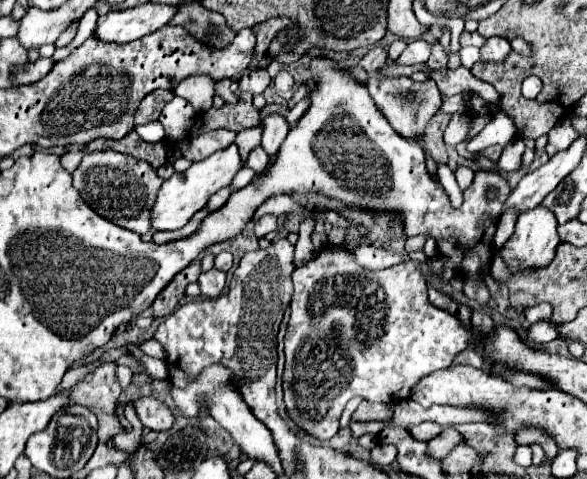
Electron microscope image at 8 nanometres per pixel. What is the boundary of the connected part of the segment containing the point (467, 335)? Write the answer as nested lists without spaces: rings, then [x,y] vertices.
[[[323,248],[313,260],[309,260],[305,266],[301,268],[295,268],[293,272],[293,298],[291,298],[291,318],[289,318],[289,324],[287,324],[287,334],[285,334],[285,374],[283,374],[283,392],[285,392],[285,406],[287,406],[287,412],[289,412],[289,418],[301,428],[305,430],[309,436],[325,442],[329,438],[333,438],[339,430],[339,416],[345,408],[345,404],[355,398],[355,396],[361,396],[363,400],[369,400],[369,402],[385,402],[385,404],[397,404],[405,398],[409,398],[411,394],[411,388],[417,384],[419,378],[435,372],[435,370],[441,370],[441,368],[447,368],[455,354],[461,352],[463,348],[467,348],[467,344],[477,344],[477,340],[473,338],[473,328],[471,326],[463,326],[453,314],[447,314],[445,310],[433,306],[429,300],[427,300],[427,284],[425,284],[425,278],[421,274],[421,268],[417,262],[407,262],[407,264],[397,264],[397,266],[391,266],[391,268],[385,268],[385,270],[379,270],[379,272],[371,272],[371,270],[365,270],[361,268],[359,264],[355,264],[355,260],[341,248]]]

